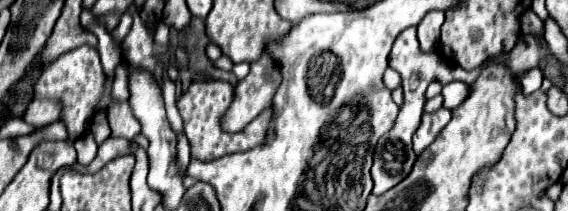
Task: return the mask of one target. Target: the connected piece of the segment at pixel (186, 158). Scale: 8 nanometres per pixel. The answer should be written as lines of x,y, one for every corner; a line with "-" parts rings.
185,134
177,135
177,161
181,169
186,169
190,162
190,144

